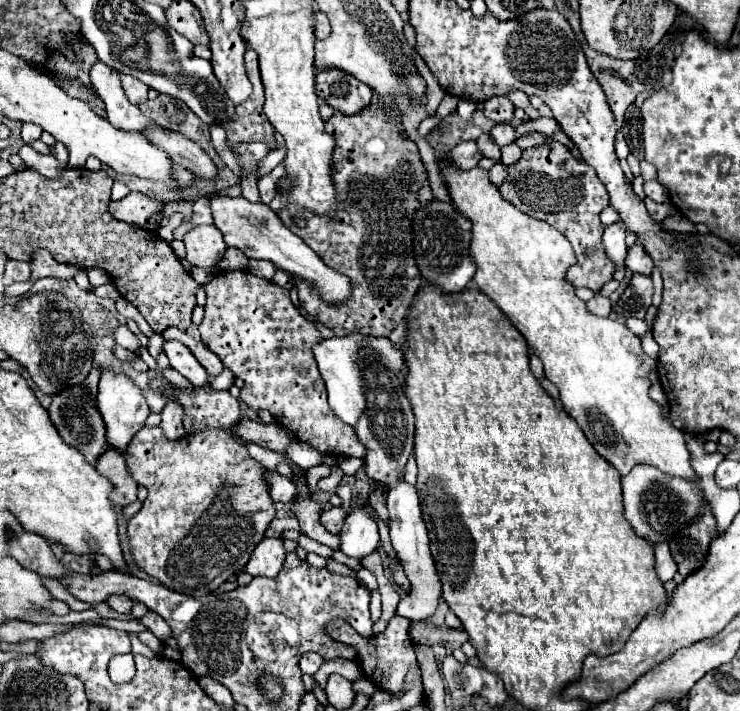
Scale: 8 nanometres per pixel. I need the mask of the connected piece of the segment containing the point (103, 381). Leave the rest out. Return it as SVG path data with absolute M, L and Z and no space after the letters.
M104 372L100 378L96 400L98 400L98 412L106 424L106 444L118 452L126 452L130 440L140 428L144 428L144 422L150 414L142 390L128 376L122 374L116 376L114 372Z

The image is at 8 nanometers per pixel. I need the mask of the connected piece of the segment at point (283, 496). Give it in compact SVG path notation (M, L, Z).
M266 470L264 480L270 486L268 492L274 502L292 502L292 498L296 496L296 486L288 478L280 476L276 470Z

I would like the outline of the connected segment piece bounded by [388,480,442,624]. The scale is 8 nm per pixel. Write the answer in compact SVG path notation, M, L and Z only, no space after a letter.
M400 480L392 490L388 490L388 512L390 512L390 538L392 538L392 546L406 570L406 576L410 580L410 592L400 600L398 604L398 614L408 618L412 624L422 622L426 618L430 618L440 602L442 596L442 582L438 578L438 572L434 568L434 560L430 554L430 546L428 546L428 532L422 520L422 512L420 512L420 502L416 496L416 488L406 484L404 480Z

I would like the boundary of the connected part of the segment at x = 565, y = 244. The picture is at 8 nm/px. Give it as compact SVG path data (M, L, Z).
M442 154L440 172L446 188L450 190L452 206L472 222L470 256L476 266L476 286L508 316L512 326L526 338L532 352L542 360L546 378L560 390L564 410L578 422L596 452L606 458L622 476L626 476L638 464L650 464L666 474L698 482L692 472L684 434L660 416L660 406L656 406L648 396L648 374L656 360L644 354L640 338L632 334L622 322L590 314L586 302L574 294L574 286L566 280L568 268L576 264L576 254L570 242L550 224L534 220L520 212L512 202L502 200L498 186L494 186L488 178L488 170L458 170L454 164L446 162L448 156Z

